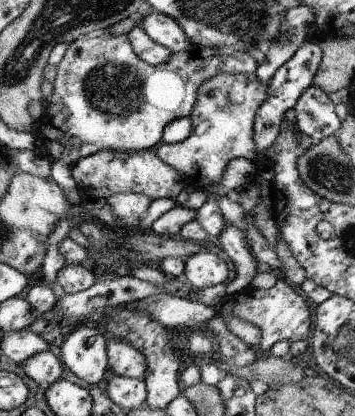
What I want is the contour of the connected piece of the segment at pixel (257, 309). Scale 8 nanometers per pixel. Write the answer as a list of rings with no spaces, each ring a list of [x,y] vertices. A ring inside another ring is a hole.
[[[281,278],[268,289],[249,286],[247,289],[227,294],[223,300],[232,308],[232,316],[242,321],[253,323],[261,329],[262,337],[257,350],[261,355],[268,355],[272,346],[279,341],[295,342],[306,340],[311,330],[311,312],[305,300]]]

